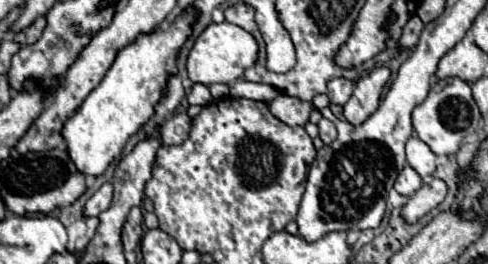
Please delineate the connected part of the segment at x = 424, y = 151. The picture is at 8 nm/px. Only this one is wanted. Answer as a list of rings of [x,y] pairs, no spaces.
[[[413,135],[407,141],[407,163],[421,177],[427,177],[427,175],[435,173],[435,153],[417,135]]]

